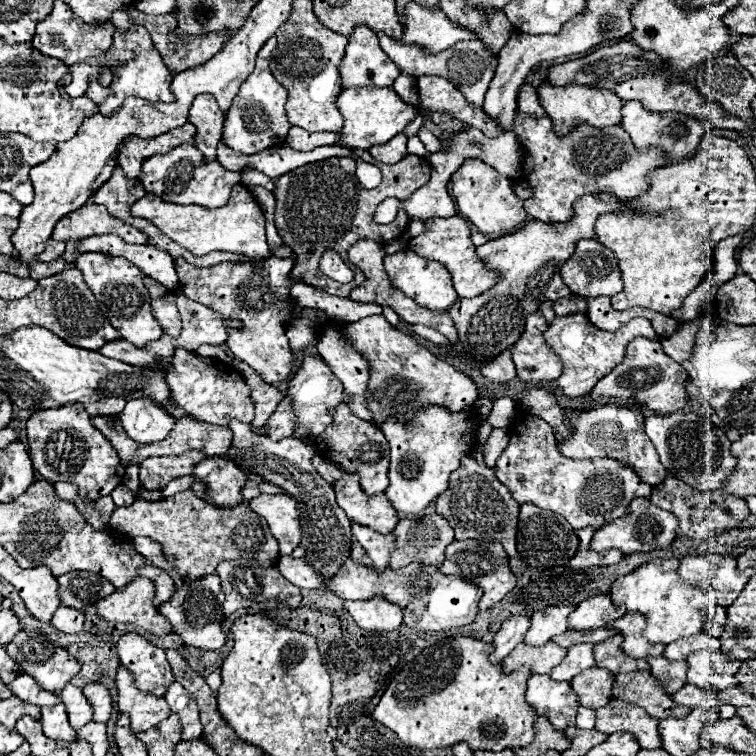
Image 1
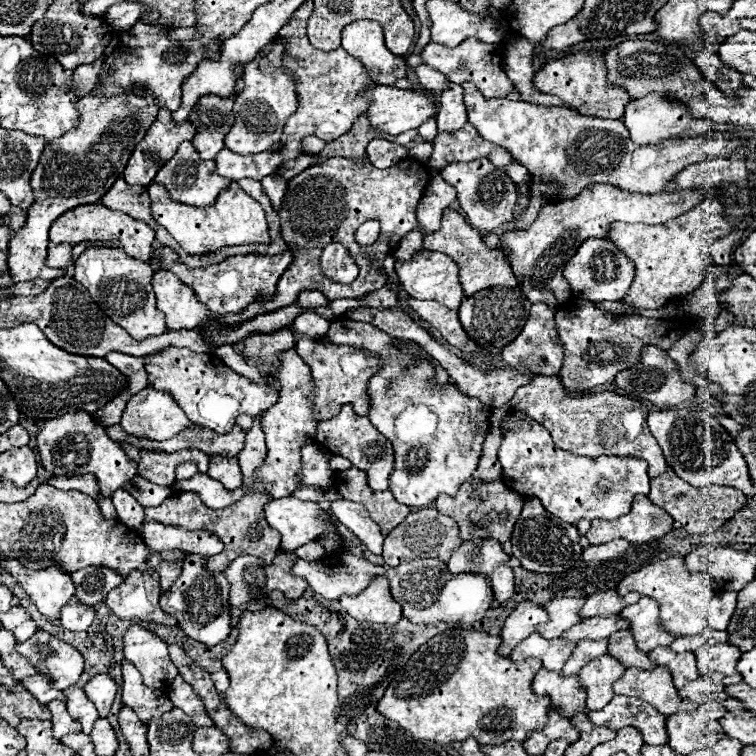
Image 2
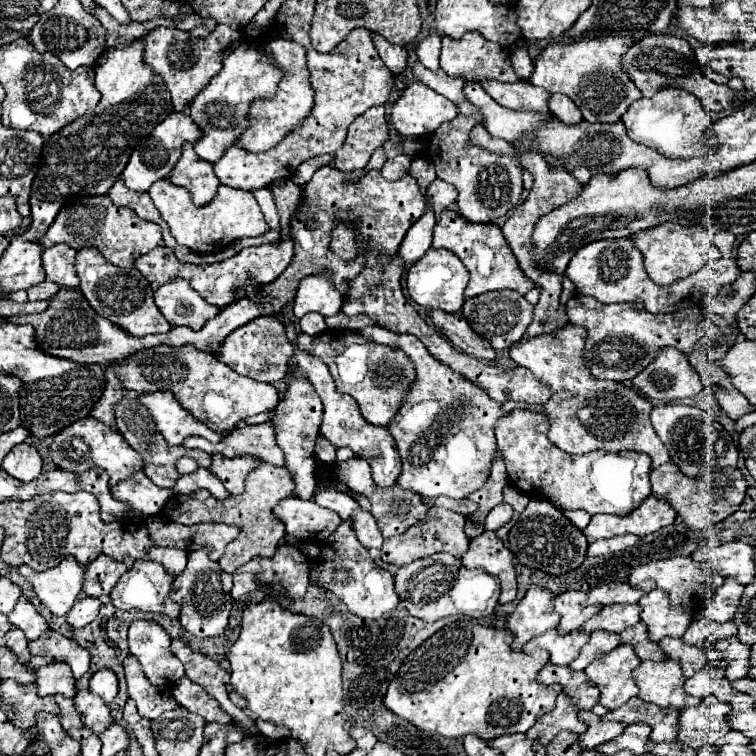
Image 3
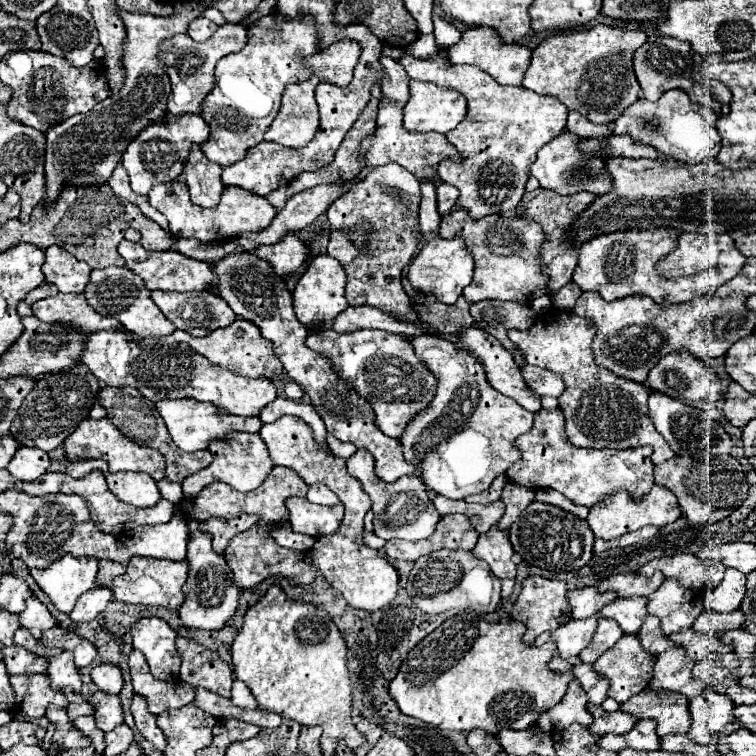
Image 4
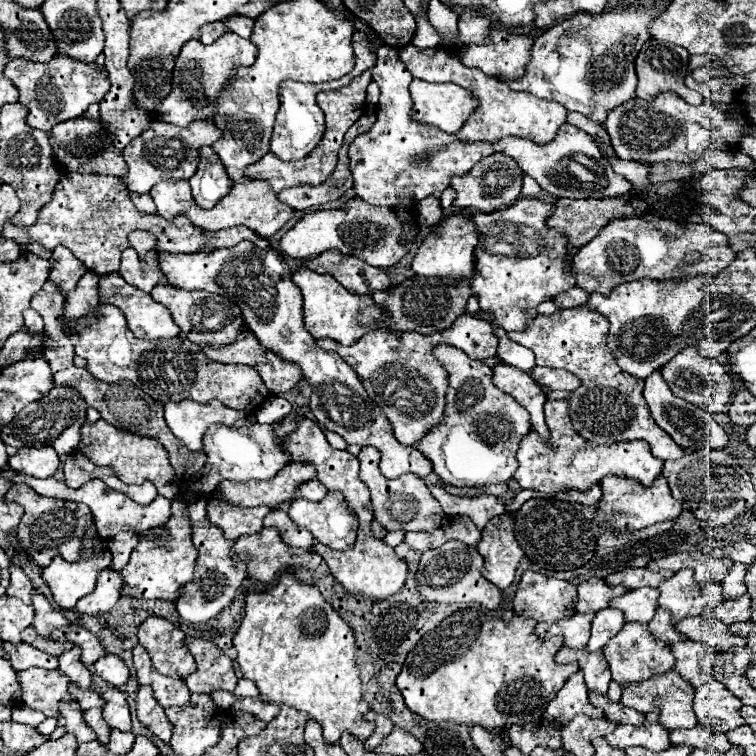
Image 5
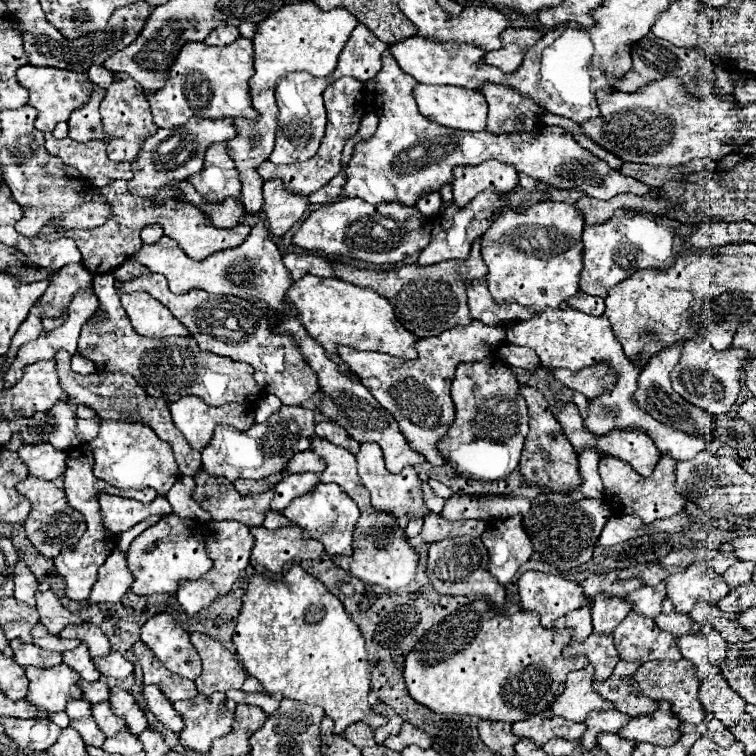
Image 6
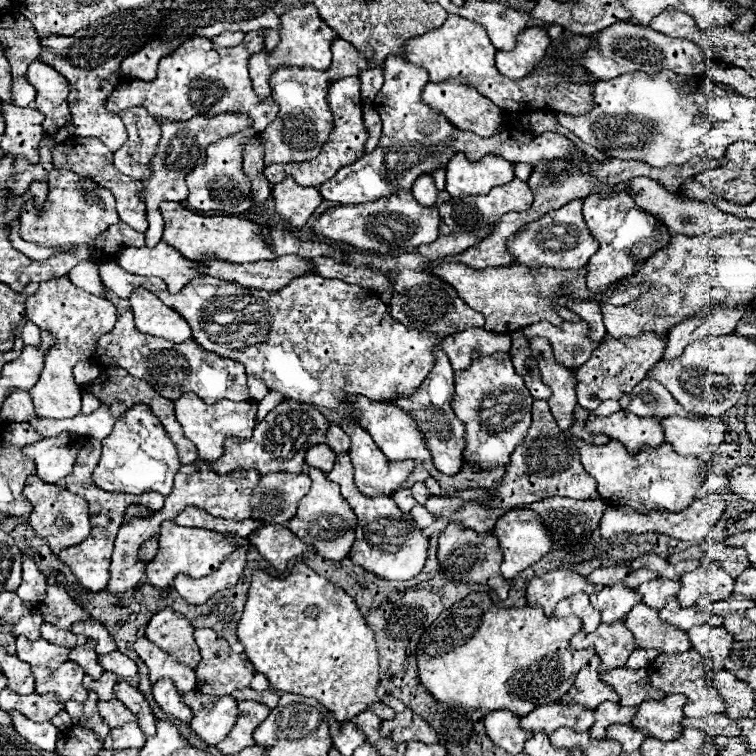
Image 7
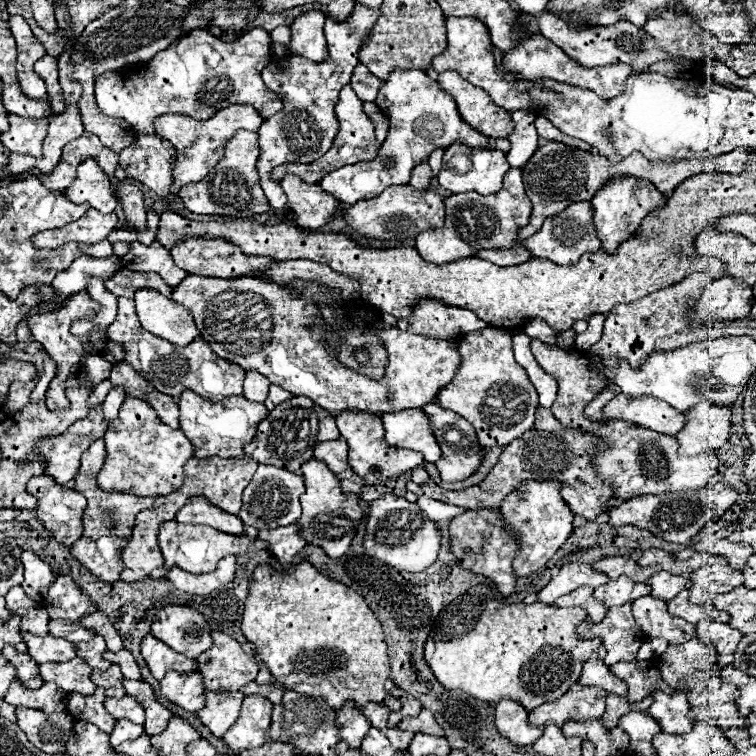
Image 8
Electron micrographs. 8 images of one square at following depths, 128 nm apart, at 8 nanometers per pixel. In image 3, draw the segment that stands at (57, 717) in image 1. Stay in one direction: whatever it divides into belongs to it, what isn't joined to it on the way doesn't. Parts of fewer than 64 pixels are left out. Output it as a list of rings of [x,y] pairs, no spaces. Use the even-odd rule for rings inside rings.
[[[54,696],[54,698],[60,706],[60,720],[62,720],[64,730],[82,726],[82,714],[74,708],[74,700],[66,700],[64,696]]]

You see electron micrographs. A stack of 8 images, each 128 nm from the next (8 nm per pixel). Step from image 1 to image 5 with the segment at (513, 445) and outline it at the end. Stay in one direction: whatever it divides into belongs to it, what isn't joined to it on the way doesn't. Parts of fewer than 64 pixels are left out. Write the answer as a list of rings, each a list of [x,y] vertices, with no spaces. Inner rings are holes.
[[[548,400],[544,404],[544,414],[546,414],[546,424],[550,428],[552,442],[556,442],[556,450],[548,448],[546,442],[540,440],[536,432],[530,432],[516,454],[518,458],[518,470],[514,472],[514,480],[524,488],[524,490],[536,490],[542,494],[550,494],[556,490],[586,490],[594,484],[598,484],[604,476],[616,474],[616,476],[626,476],[634,478],[644,486],[650,486],[654,478],[662,472],[662,460],[654,458],[650,452],[650,444],[642,440],[632,440],[626,444],[610,444],[602,448],[600,444],[590,444],[588,440],[582,440],[578,432],[574,432],[570,424],[570,412],[568,412],[568,400]]]

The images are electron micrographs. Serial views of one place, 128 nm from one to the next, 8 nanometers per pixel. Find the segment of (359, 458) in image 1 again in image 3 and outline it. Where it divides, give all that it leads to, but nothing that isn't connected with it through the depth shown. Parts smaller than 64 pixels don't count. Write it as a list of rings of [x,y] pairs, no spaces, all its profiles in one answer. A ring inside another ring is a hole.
[[[272,312],[272,314],[268,314],[268,316],[276,316],[276,320],[282,320],[282,324],[286,326],[286,336],[288,336],[288,340],[290,340],[290,344],[294,344],[294,356],[288,360],[290,372],[300,370],[302,376],[304,376],[306,380],[310,380],[310,384],[314,386],[314,390],[316,390],[318,396],[322,398],[324,414],[322,414],[320,432],[324,434],[324,438],[330,440],[336,448],[340,448],[340,446],[350,446],[350,448],[356,452],[356,456],[360,456],[360,458],[364,458],[364,460],[368,460],[368,462],[372,464],[372,478],[374,478],[374,482],[376,482],[378,486],[382,486],[382,488],[392,486],[392,484],[396,482],[396,478],[400,476],[400,470],[402,470],[402,468],[400,468],[398,448],[396,448],[394,438],[390,436],[390,432],[384,430],[384,428],[380,428],[380,426],[368,424],[368,422],[364,420],[364,416],[360,414],[358,402],[356,402],[352,396],[340,394],[340,392],[336,390],[334,378],[332,378],[330,372],[328,372],[328,366],[326,366],[320,358],[316,358],[316,356],[312,356],[312,354],[306,354],[304,350],[300,350],[300,348],[296,346],[296,338],[298,338],[296,328],[294,328],[294,324],[290,322],[290,318],[284,316],[284,312]]]

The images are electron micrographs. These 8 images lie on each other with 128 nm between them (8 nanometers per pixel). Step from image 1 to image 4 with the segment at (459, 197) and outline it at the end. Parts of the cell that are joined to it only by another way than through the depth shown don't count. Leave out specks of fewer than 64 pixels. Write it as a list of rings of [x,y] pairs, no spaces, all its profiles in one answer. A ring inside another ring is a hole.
[[[446,50],[430,60],[418,60],[404,52],[398,62],[412,80],[454,88],[468,100],[466,118],[446,134],[464,156],[464,164],[442,160],[438,166],[440,180],[460,190],[458,206],[468,210],[476,220],[488,214],[514,210],[522,200],[530,162],[534,162],[536,152],[544,144],[554,140],[562,128],[566,128],[568,108],[552,96],[540,96],[522,86],[502,86],[476,66],[450,64],[450,60],[446,60]]]

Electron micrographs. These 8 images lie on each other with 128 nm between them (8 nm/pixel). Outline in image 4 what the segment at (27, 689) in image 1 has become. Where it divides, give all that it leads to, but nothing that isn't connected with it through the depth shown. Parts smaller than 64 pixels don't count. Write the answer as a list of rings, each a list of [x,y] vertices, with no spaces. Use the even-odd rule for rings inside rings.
[[[62,652],[62,654],[54,656],[54,658],[50,658],[48,676],[50,676],[50,686],[52,688],[66,688],[66,686],[70,686],[76,694],[82,690],[80,670],[74,664],[72,652]]]

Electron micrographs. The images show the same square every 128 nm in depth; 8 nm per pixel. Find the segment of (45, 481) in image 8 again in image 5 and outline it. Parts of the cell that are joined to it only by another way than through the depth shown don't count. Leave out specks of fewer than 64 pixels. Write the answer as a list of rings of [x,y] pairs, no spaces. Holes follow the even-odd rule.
[[[14,484],[8,490],[6,500],[24,506],[24,516],[18,524],[18,538],[38,566],[48,566],[56,556],[62,556],[66,560],[78,560],[82,548],[80,538],[84,536],[84,530],[90,526],[90,510],[84,504],[38,496],[28,484]]]

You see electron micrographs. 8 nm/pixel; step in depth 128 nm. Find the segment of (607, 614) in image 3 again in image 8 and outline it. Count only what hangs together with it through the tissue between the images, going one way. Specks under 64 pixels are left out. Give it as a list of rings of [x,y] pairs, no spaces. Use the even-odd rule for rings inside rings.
[[[662,570],[662,572],[654,574],[654,576],[648,580],[648,584],[652,586],[652,596],[670,602],[678,592],[690,588],[690,578]]]

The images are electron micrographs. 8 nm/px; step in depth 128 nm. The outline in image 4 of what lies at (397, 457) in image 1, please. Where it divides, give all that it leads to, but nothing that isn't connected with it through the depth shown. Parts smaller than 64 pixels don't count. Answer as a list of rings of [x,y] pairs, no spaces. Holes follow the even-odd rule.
[[[412,336],[416,356],[438,378],[436,398],[404,430],[404,458],[422,466],[422,480],[436,494],[462,500],[486,490],[494,478],[520,460],[514,440],[532,428],[534,414],[486,382],[482,364],[466,350],[438,336]]]

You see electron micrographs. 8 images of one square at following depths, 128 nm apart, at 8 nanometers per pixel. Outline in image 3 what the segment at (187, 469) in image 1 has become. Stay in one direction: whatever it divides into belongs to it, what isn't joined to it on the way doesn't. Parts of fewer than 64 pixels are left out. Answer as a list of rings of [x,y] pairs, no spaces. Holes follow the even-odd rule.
[[[128,394],[122,396],[122,400],[118,400],[114,404],[114,416],[116,416],[116,426],[118,426],[118,432],[124,436],[124,440],[136,450],[140,452],[140,456],[144,458],[146,462],[146,468],[144,468],[144,474],[160,488],[174,488],[176,480],[182,476],[178,470],[176,470],[176,462],[184,456],[188,458],[194,458],[198,462],[200,468],[208,468],[210,466],[210,456],[206,456],[206,452],[198,449],[187,449],[182,446],[170,446],[166,444],[164,436],[156,432],[154,428],[154,420],[150,416],[150,412],[146,408],[142,408],[142,404],[138,404],[138,398],[132,398]]]

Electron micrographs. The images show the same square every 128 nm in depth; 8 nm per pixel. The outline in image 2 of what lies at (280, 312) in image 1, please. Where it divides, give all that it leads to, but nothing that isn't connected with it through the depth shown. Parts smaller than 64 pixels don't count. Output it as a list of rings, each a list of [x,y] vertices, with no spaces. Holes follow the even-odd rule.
[[[156,248],[152,252],[150,264],[156,272],[170,270],[176,276],[180,276],[180,280],[184,284],[188,284],[196,292],[198,300],[202,304],[206,304],[214,314],[228,314],[228,312],[242,312],[248,304],[258,302],[260,296],[264,296],[264,294],[274,294],[276,282],[282,276],[282,272],[288,268],[290,260],[292,260],[292,252],[284,250],[276,256],[244,254],[244,256],[230,256],[224,262],[206,266],[206,268],[186,268],[178,260],[178,254],[172,248]],[[296,350],[282,352],[280,362],[282,366],[274,372],[274,378],[278,378],[284,388],[284,400],[278,400],[260,418],[260,426],[266,434],[268,458],[256,470],[260,476],[260,488],[264,488],[272,498],[292,496],[298,488],[302,488],[302,476],[298,476],[302,468],[300,466],[300,448],[302,444],[314,444],[314,436],[316,436],[316,422],[312,416],[314,414],[314,404],[312,404],[314,382],[312,382],[310,368],[296,354]],[[196,474],[190,480],[176,482],[174,490],[178,490],[178,492],[198,492],[202,502],[212,510],[226,508],[226,506],[234,504],[236,500],[240,500],[244,496],[244,488],[236,488],[234,492],[230,492],[230,490],[222,488],[222,484],[218,484],[216,480],[210,480],[210,476],[206,476],[206,474]]]

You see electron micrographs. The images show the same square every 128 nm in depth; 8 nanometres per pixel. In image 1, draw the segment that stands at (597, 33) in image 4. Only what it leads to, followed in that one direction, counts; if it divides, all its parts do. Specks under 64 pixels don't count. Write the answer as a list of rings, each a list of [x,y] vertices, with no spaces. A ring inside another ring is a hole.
[[[540,82],[538,90],[538,98],[542,108],[546,110],[546,114],[554,120],[554,130],[558,134],[566,134],[570,132],[570,128],[574,128],[580,122],[586,122],[590,126],[614,126],[620,124],[622,120],[622,100],[620,96],[616,96],[610,90],[604,88],[592,88],[592,86],[580,86],[580,84],[566,84],[564,88],[556,88],[550,82]]]

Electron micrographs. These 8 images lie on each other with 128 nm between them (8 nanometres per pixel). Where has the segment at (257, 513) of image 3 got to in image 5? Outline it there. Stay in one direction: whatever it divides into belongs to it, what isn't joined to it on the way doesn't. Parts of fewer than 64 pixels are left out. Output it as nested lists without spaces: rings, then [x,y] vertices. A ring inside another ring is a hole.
[[[286,464],[286,468],[270,480],[250,480],[246,484],[222,480],[216,490],[234,506],[252,508],[266,504],[274,510],[280,508],[282,502],[290,502],[296,486],[312,480],[314,476],[316,472],[312,464]]]

